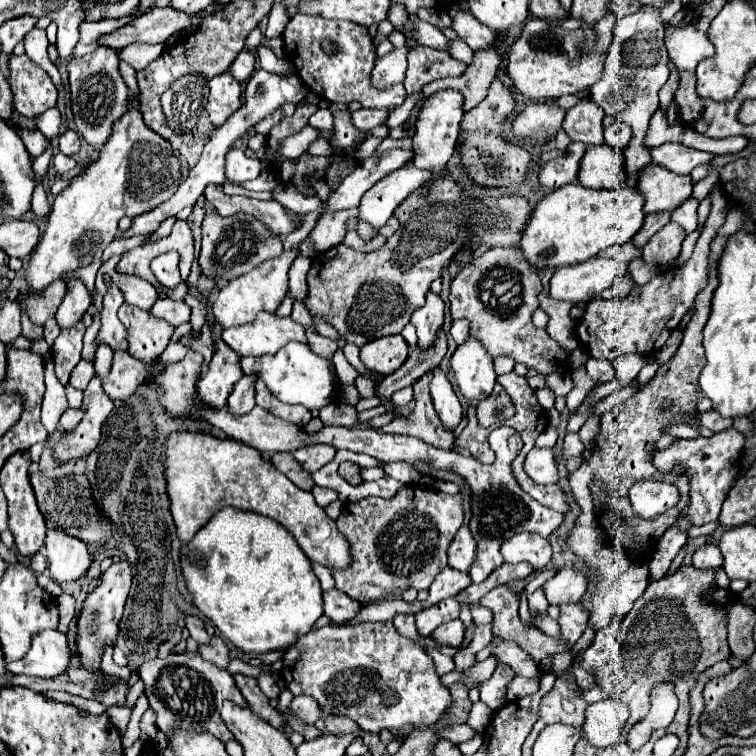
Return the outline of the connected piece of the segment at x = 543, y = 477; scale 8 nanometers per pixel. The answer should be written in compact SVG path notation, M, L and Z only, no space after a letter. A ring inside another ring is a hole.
M534 447L524 461L524 471L536 485L552 485L558 481L556 461L552 449L538 449Z

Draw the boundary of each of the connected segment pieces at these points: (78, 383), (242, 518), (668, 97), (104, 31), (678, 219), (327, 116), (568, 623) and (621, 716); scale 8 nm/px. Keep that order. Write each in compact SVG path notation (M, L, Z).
M80 359L80 363L74 367L74 371L72 371L72 375L70 375L70 383L76 387L76 389L80 389L80 391L84 391L84 387L88 387L88 383L90 383L90 379L96 375L96 371L94 371L94 361L90 361L90 359Z
M224 507L192 543L182 545L180 559L194 605L244 653L264 655L288 649L292 637L308 633L324 613L312 563L290 531L270 517Z
M671 60L668 62L668 68L670 71L668 81L664 84L664 86L662 86L658 93L659 107L664 109L664 111L666 111L670 101L674 98L674 93L676 92L679 84L679 76L676 73L675 65Z
M128 15L128 17L120 17L120 19L102 19L102 21L96 21L96 23L84 21L84 23L80 25L80 43L90 45L90 43L94 43L98 37L108 35L112 29L116 31L118 27L124 27L124 25L130 23L130 19L134 19L134 17L136 17L136 15Z
M688 199L672 213L672 221L678 223L686 233L692 233L696 229L696 219L698 219L696 209L698 209L698 203L694 199Z
M318 109L312 117L310 117L310 121L308 121L312 127L316 127L316 129L326 129L326 131L330 131L332 129L332 113L328 111L328 109Z
M574 603L574 605L564 605L560 607L560 629L562 629L562 639L566 641L568 647L572 647L582 631L586 629L586 623L588 623L588 611L584 611L584 607L580 603Z
M606 699L595 702L585 711L583 735L596 747L610 747L624 731L628 715L630 709L618 699L614 699L614 705Z

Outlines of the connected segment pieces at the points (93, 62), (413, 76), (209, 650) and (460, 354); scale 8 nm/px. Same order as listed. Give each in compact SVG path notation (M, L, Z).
M98 47L92 55L76 57L68 65L72 111L76 119L76 131L94 147L106 143L110 127L128 109L128 87L118 71L118 53L112 47Z
M414 47L408 53L408 71L404 79L404 89L408 95L418 93L426 83L444 77L460 77L468 69L466 63L456 61L446 51L436 51L432 47Z
M212 635L212 643L198 647L198 651L200 651L200 655L202 655L206 661L210 661L210 663L222 667L222 669L226 669L228 661L230 661L230 659L228 659L228 649L226 649L224 641L222 641L218 635Z
M468 337L462 345L458 345L450 359L450 367L460 393L468 401L486 399L492 393L496 383L494 361L478 339Z

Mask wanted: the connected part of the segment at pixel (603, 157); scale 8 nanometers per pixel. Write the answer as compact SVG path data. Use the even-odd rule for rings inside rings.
M606 143L594 145L580 163L578 179L588 189L616 189L626 183L624 159Z

